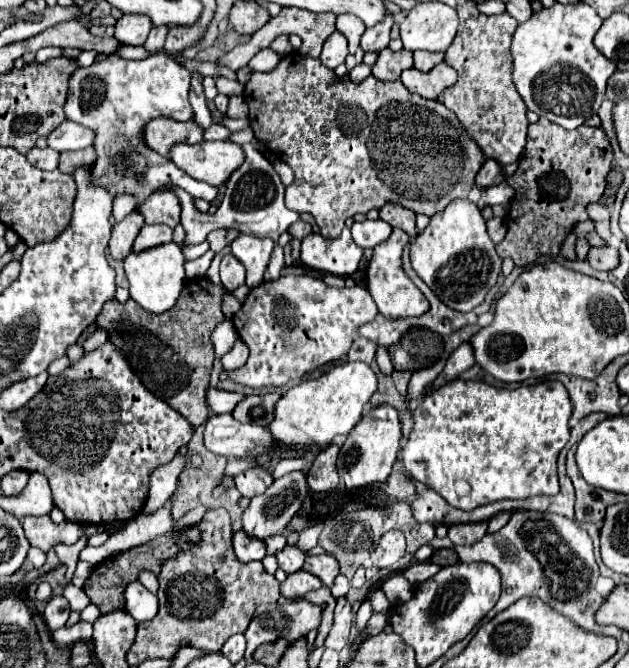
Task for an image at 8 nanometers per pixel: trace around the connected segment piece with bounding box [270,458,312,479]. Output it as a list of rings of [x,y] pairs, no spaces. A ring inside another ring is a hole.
[[[307,458],[283,459],[273,467],[274,469],[270,473],[274,479],[277,479],[291,471],[305,469],[308,471],[311,466],[312,461]]]

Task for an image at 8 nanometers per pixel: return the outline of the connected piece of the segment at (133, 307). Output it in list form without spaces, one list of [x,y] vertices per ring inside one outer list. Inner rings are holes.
[[[196,277],[184,283],[184,291],[172,311],[156,315],[144,311],[132,299],[124,305],[110,299],[96,317],[96,327],[106,329],[108,341],[126,355],[142,385],[184,415],[192,427],[202,425],[210,413],[206,405],[206,389],[214,361],[210,333],[216,323],[224,319],[222,299],[226,293],[224,285],[214,285],[206,277]]]

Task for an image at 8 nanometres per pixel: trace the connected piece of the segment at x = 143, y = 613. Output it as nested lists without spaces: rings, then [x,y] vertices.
[[[140,581],[128,583],[124,595],[126,595],[126,611],[138,623],[148,621],[148,619],[152,619],[156,615],[156,611],[158,611],[158,599]]]

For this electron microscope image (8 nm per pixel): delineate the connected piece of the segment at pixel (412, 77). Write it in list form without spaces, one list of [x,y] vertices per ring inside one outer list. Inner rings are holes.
[[[440,63],[430,73],[408,69],[400,79],[412,93],[422,95],[424,99],[438,99],[446,87],[452,87],[456,83],[456,71],[452,71],[452,67],[448,67],[446,63]]]

